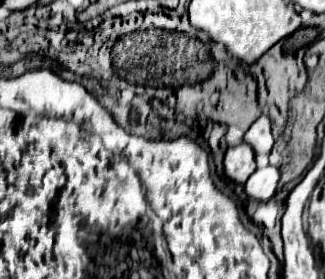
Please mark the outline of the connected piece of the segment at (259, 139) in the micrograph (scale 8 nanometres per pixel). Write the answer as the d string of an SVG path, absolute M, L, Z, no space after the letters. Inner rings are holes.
M261 115L243 135L243 141L255 149L255 153L269 153L273 147L271 135L271 121L267 115Z

